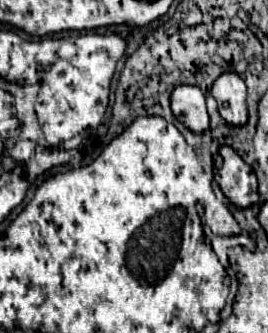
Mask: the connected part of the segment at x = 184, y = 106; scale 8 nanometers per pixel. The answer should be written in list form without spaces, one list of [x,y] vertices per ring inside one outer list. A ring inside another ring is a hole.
[[[180,85],[172,91],[172,113],[174,117],[192,133],[200,135],[208,129],[208,113],[206,113],[206,99],[198,87]]]

